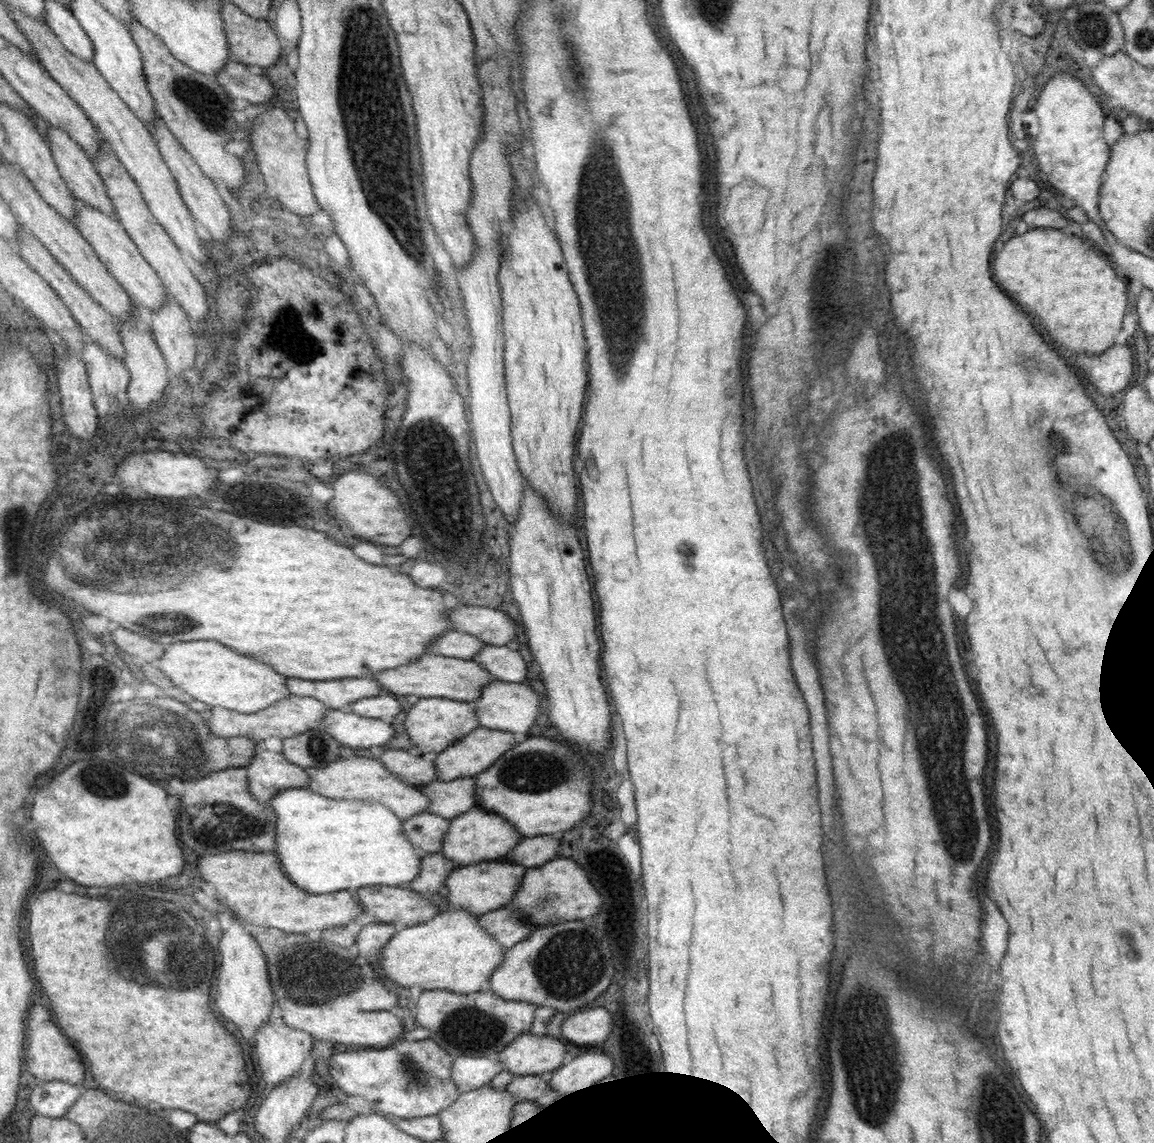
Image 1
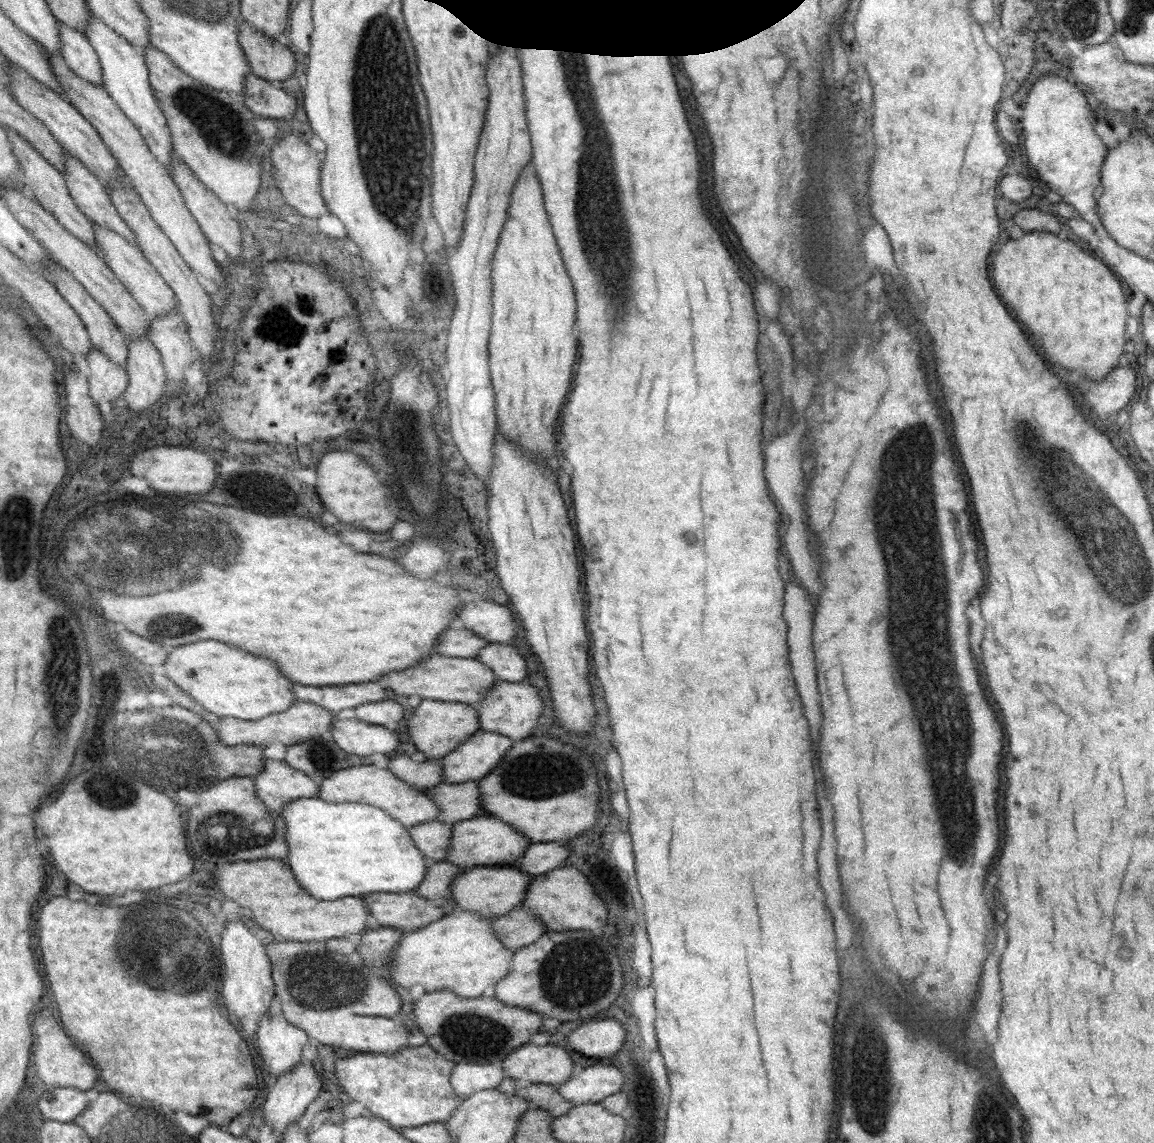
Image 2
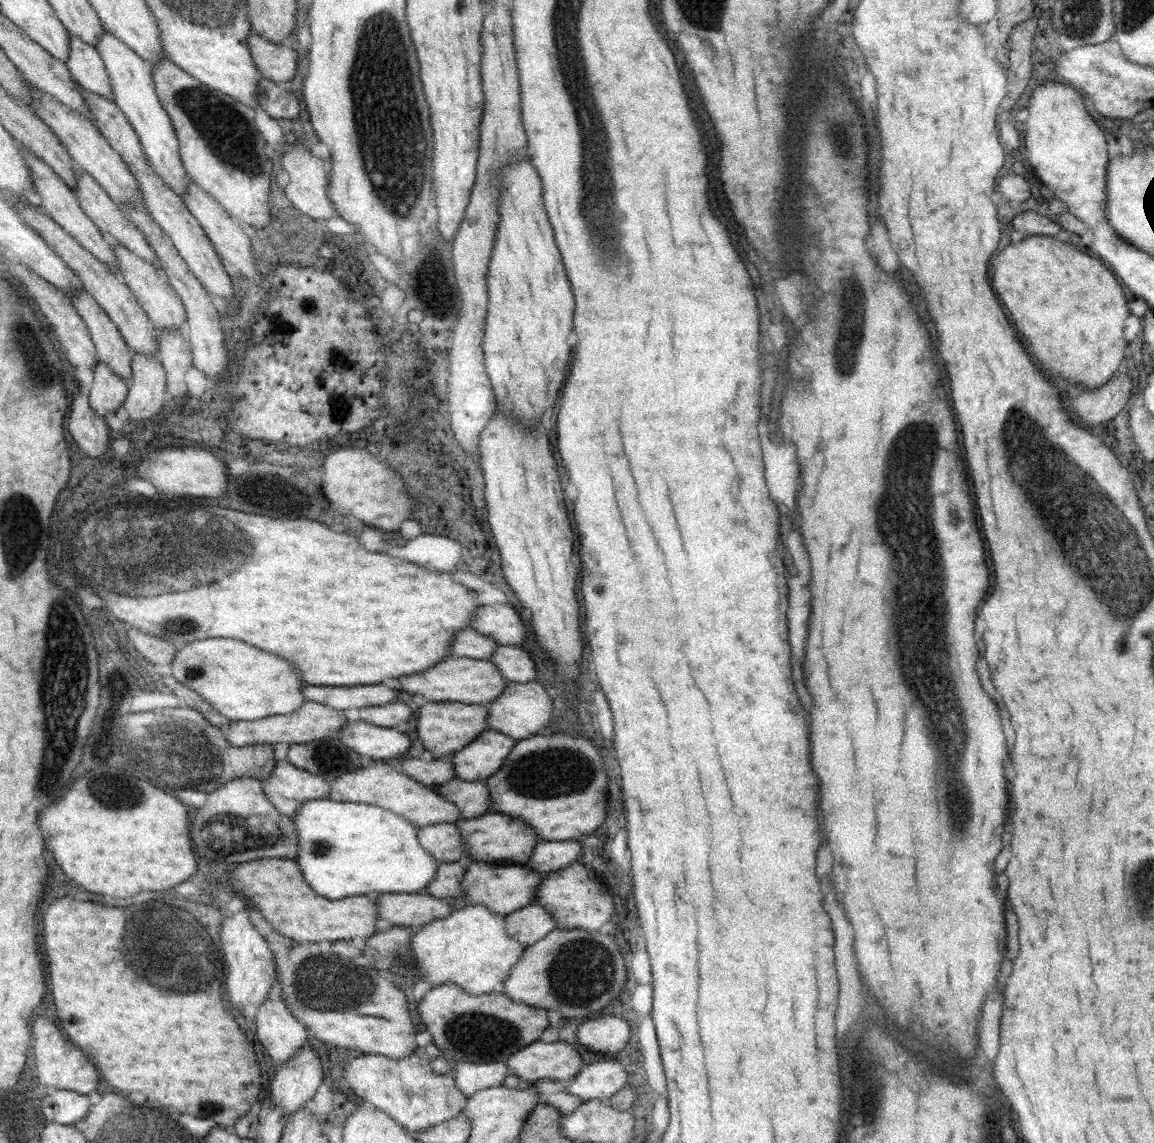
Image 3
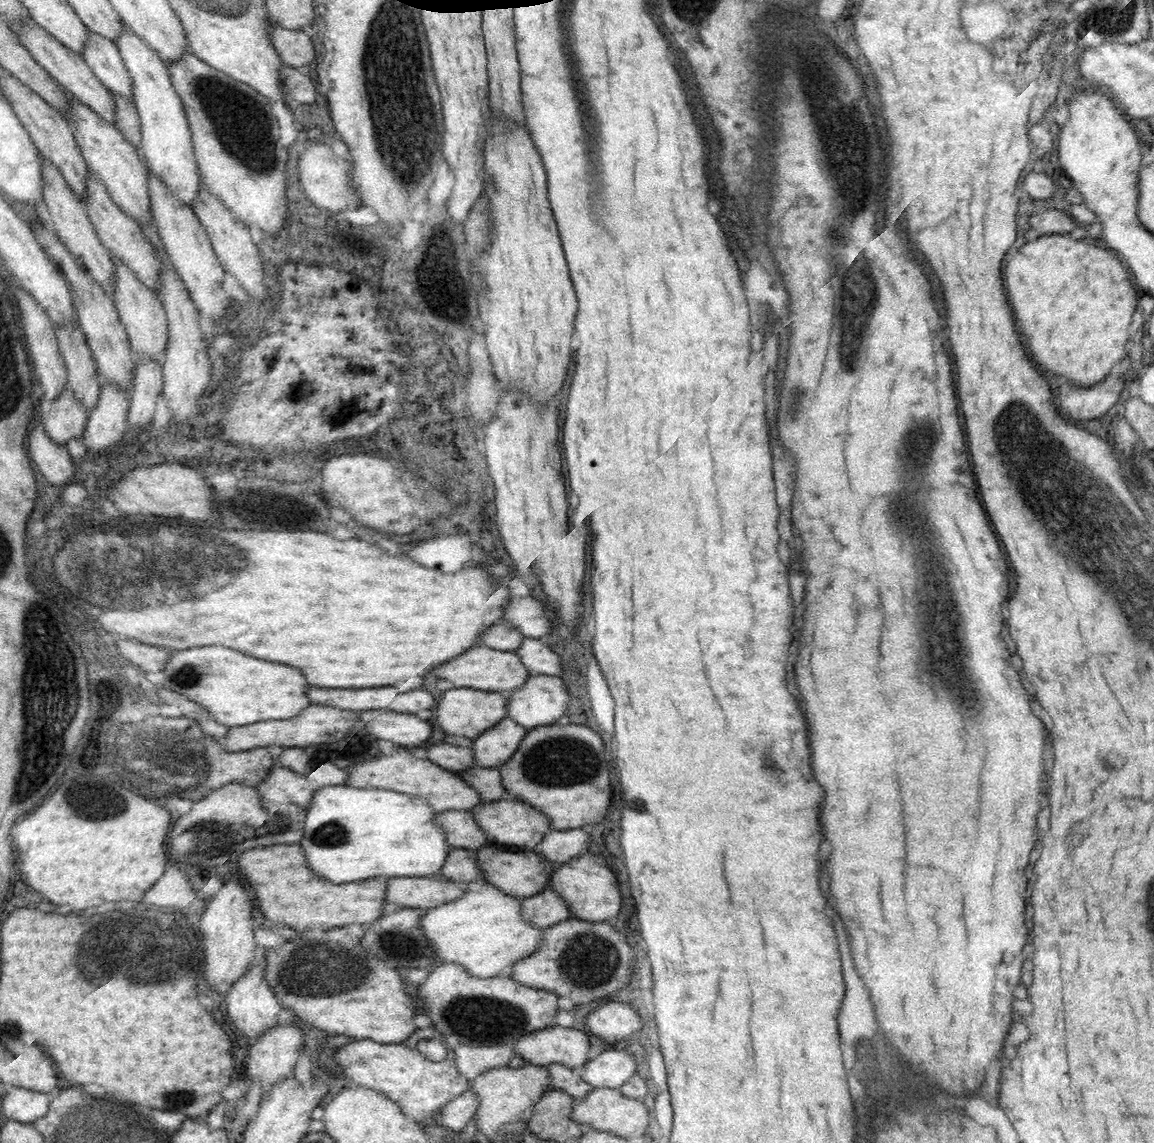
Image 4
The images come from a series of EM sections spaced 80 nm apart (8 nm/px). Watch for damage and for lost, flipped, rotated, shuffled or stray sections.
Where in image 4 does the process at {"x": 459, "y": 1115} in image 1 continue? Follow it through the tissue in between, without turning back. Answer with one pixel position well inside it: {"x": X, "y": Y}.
{"x": 503, "y": 1093}

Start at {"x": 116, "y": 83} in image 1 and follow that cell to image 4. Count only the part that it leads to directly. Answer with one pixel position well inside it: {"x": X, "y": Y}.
{"x": 166, "y": 143}

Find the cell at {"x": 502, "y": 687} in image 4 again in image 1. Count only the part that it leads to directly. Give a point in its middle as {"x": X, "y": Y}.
{"x": 431, "y": 677}

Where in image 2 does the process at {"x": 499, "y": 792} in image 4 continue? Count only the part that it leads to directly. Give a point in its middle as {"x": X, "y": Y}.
{"x": 456, "y": 802}

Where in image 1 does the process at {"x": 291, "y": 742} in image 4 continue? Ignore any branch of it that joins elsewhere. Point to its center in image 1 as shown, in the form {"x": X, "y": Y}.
{"x": 292, "y": 716}

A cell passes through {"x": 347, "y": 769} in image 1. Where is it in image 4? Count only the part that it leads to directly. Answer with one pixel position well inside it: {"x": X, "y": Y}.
{"x": 442, "y": 790}

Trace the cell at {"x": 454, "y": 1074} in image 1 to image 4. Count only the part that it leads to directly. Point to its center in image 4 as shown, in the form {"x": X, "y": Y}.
{"x": 470, "y": 1060}

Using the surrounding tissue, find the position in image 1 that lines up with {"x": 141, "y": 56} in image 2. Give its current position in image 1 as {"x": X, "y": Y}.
{"x": 139, "y": 44}

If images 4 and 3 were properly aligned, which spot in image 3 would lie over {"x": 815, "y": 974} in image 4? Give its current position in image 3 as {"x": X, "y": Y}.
{"x": 809, "y": 968}

